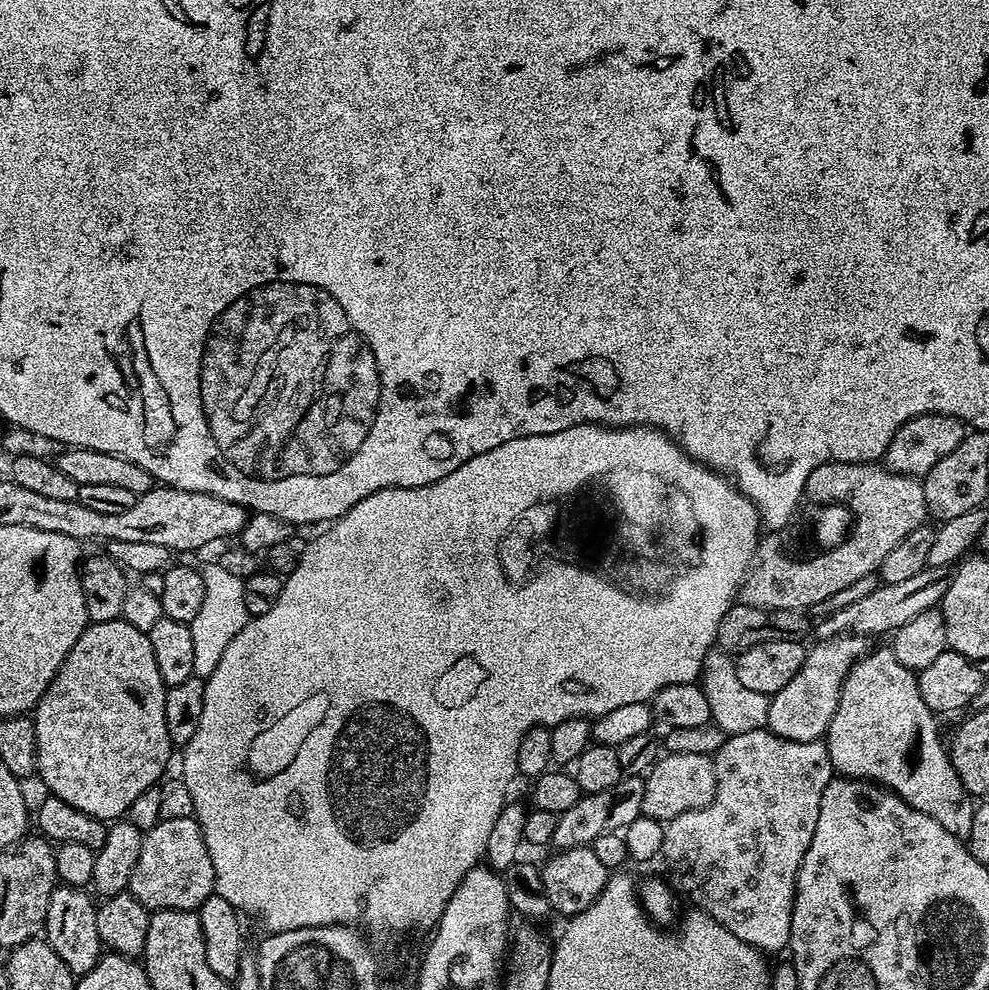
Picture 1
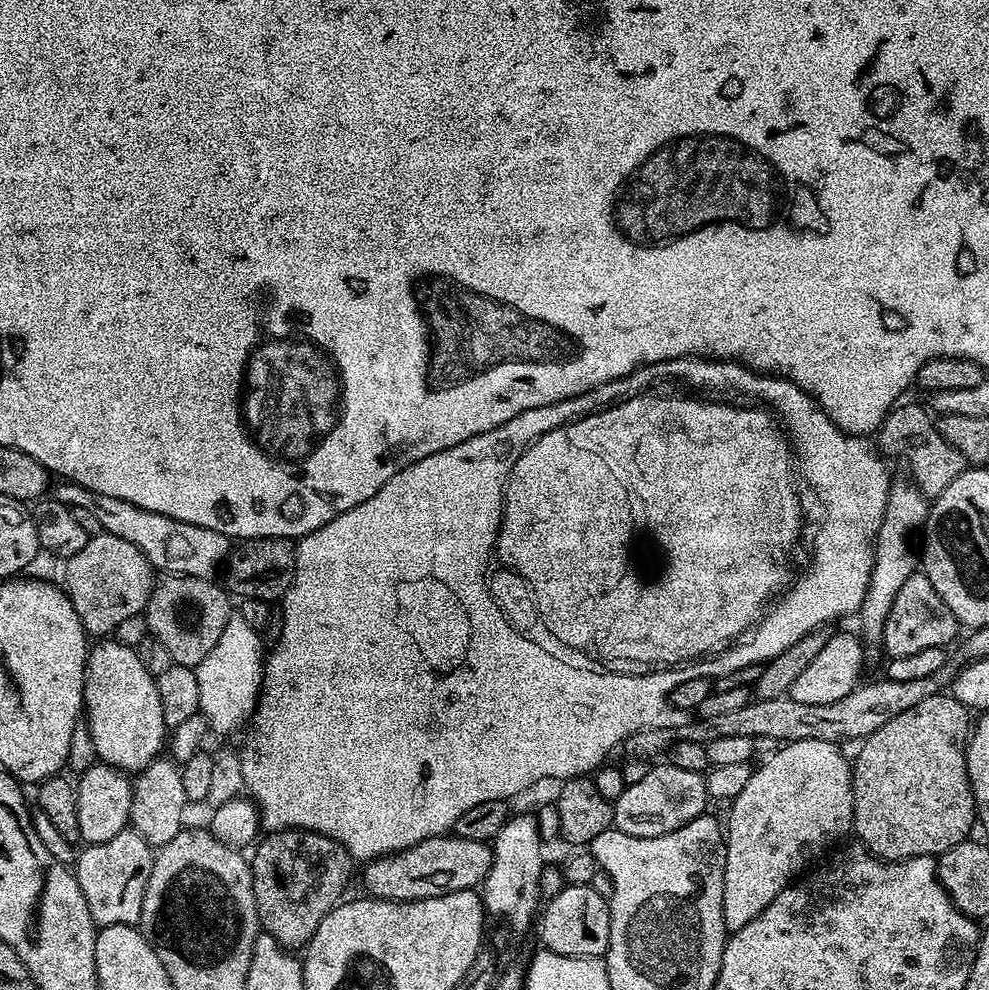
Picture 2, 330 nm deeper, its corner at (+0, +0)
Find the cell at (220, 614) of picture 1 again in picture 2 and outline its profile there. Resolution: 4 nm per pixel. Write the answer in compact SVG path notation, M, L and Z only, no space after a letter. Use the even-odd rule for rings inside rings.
M229 615L214 650L210 650L210 654L206 654L206 658L202 658L202 662L195 667L199 715L206 718L213 733L228 736L251 721L256 703L260 701L260 690L264 687L265 659L266 647L261 633L256 632L244 616Z

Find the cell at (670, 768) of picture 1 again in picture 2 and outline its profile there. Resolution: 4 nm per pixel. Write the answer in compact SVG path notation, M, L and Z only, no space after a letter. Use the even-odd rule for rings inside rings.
M663 762L649 767L646 778L625 787L622 798L614 801L612 819L614 827L620 832L642 838L654 838L670 834L686 822L705 815L707 804L710 804L708 782L701 773L694 770L682 770L671 762Z

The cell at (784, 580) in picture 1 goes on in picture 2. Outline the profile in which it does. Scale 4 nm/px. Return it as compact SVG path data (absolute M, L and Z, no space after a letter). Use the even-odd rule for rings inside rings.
M904 404L893 407L888 417L878 429L880 444L878 448L881 453L889 452L892 456L901 456L904 464L908 467L907 475L925 496L935 498L939 496L954 478L961 476L966 467L966 461L942 434L938 434L936 420L930 415L929 409L920 404Z

